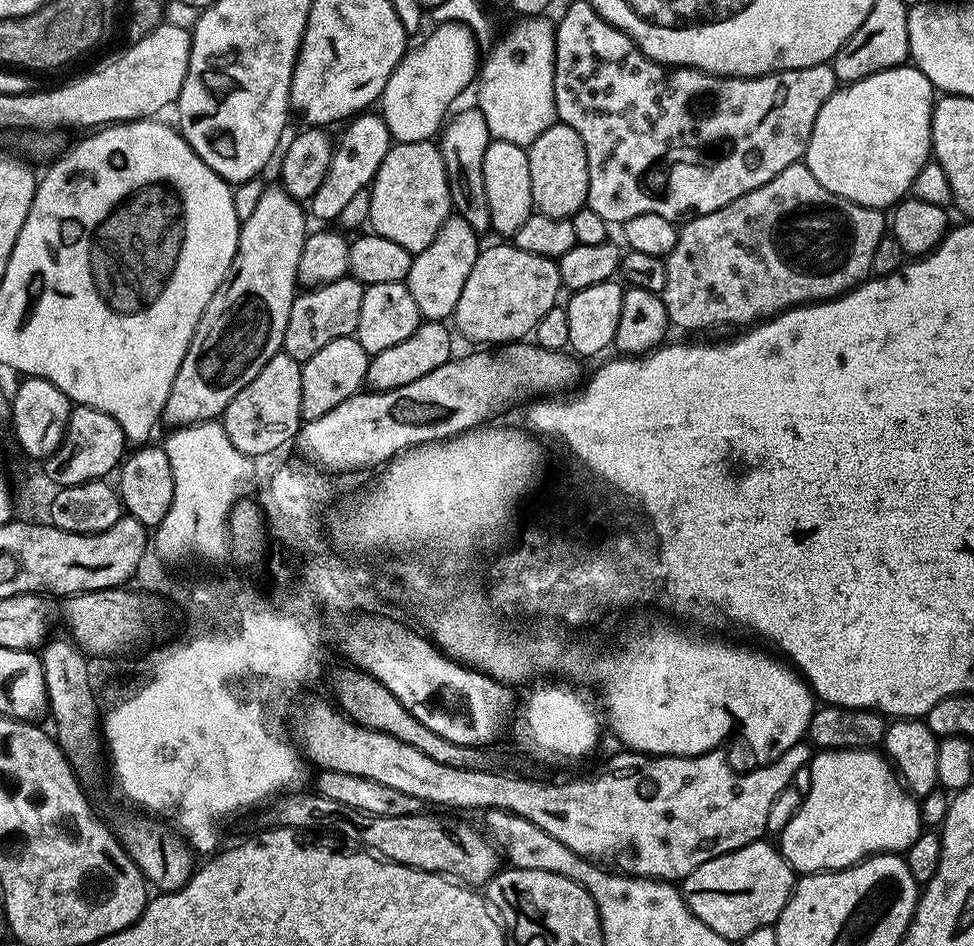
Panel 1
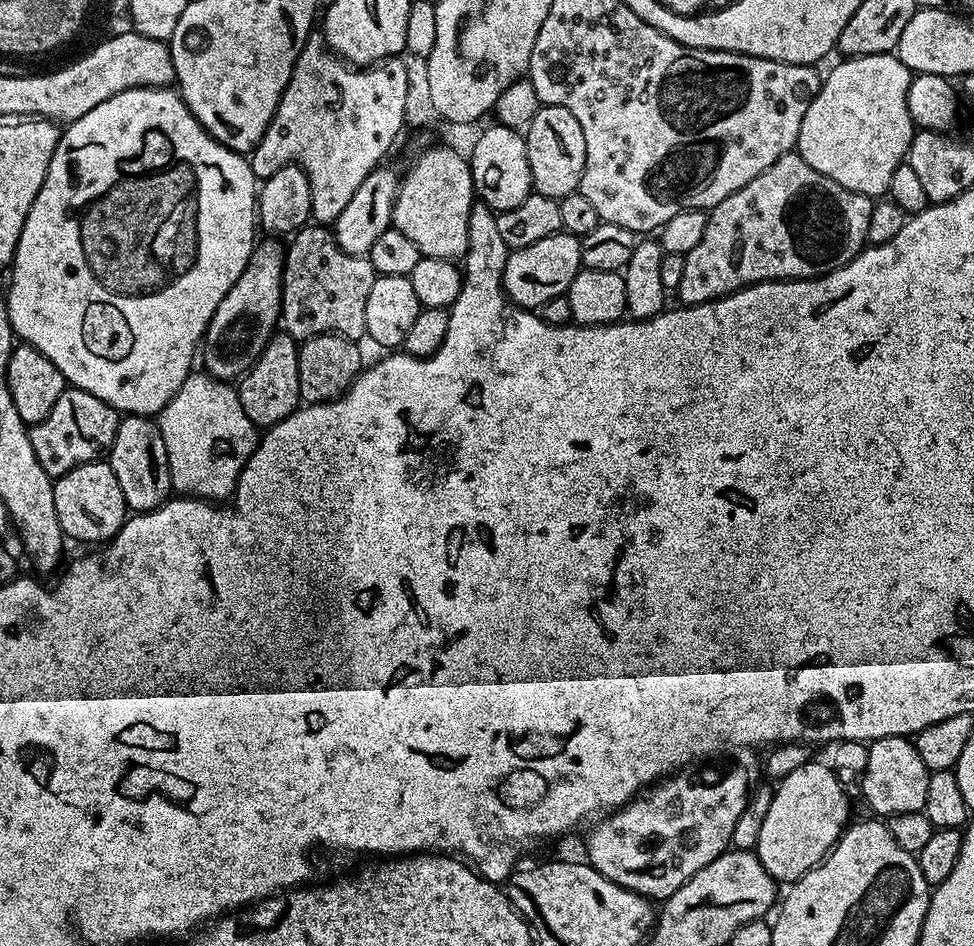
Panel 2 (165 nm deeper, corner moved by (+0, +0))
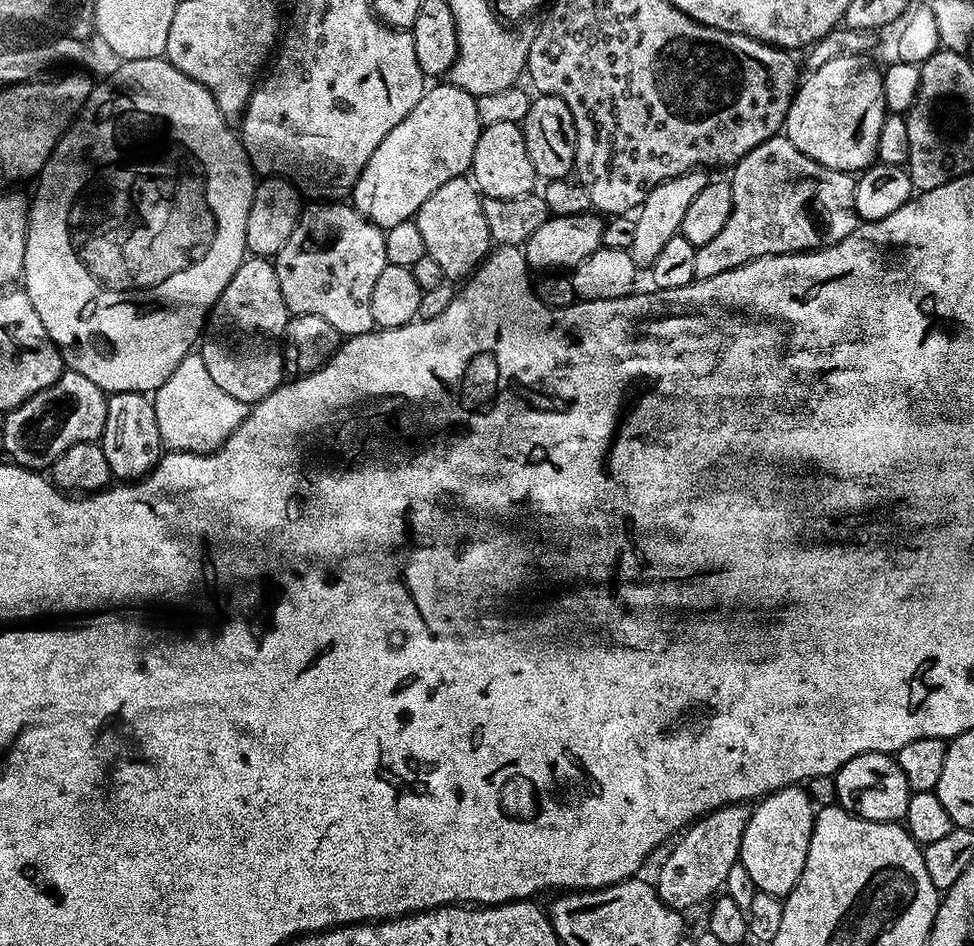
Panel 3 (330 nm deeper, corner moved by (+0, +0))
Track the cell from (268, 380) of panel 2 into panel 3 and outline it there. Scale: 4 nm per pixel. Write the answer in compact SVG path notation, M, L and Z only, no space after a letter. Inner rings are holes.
M262 256L244 259L242 266L238 266L234 278L230 278L226 290L222 290L218 302L212 307L206 324L206 335L198 348L198 354L202 362L206 362L206 370L210 370L210 378L214 378L215 384L222 386L226 394L238 398L238 402L251 406L285 383L281 345L271 344L260 336L283 337L289 315L282 290L278 286L275 263ZM232 328L237 328L242 335L248 336L233 348ZM255 332L260 336L252 336Z

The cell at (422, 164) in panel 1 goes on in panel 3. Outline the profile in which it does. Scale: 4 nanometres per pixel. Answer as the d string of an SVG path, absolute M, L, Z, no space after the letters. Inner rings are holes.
M464 176L438 186L438 190L422 202L414 219L418 231L422 233L425 253L442 266L445 277L452 282L471 276L480 267L493 243L490 226L486 226L483 199L475 183Z

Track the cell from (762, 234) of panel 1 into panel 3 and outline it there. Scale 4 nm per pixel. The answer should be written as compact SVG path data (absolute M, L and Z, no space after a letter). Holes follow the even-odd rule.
M783 134L772 136L762 146L754 146L750 154L736 161L731 172L734 206L722 231L706 246L697 248L694 258L697 280L726 274L726 270L758 258L829 248L856 229L856 176L814 162Z

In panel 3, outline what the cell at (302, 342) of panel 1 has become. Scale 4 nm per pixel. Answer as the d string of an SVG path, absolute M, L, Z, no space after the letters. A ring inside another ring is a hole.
M324 203L328 204L307 205L301 211L294 234L274 257L278 286L291 315L318 314L344 338L366 334L374 328L374 314L370 314L374 285L389 263L385 229L367 220L351 203Z

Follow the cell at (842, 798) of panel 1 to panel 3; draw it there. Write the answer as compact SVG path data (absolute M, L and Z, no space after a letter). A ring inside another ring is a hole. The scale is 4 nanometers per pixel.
M800 786L779 788L752 808L750 822L746 822L746 834L742 834L739 861L753 878L757 893L783 898L794 890L802 874L802 866L806 866L816 813L813 800Z

